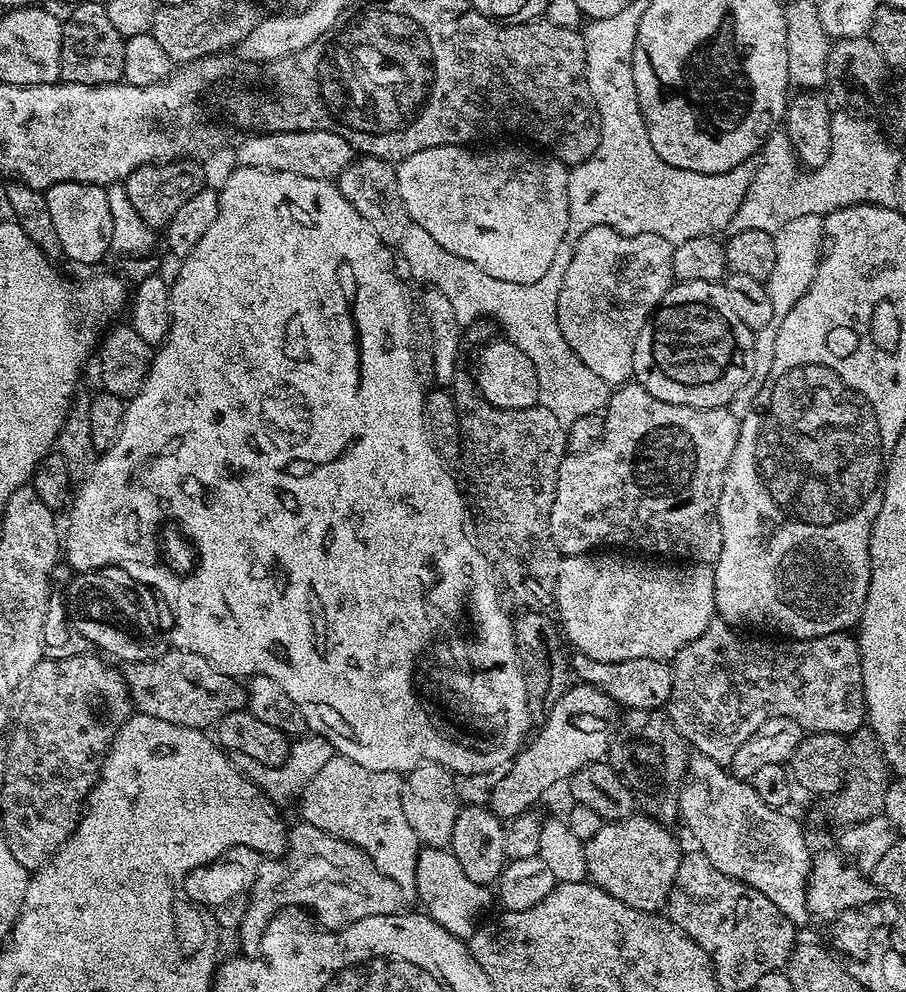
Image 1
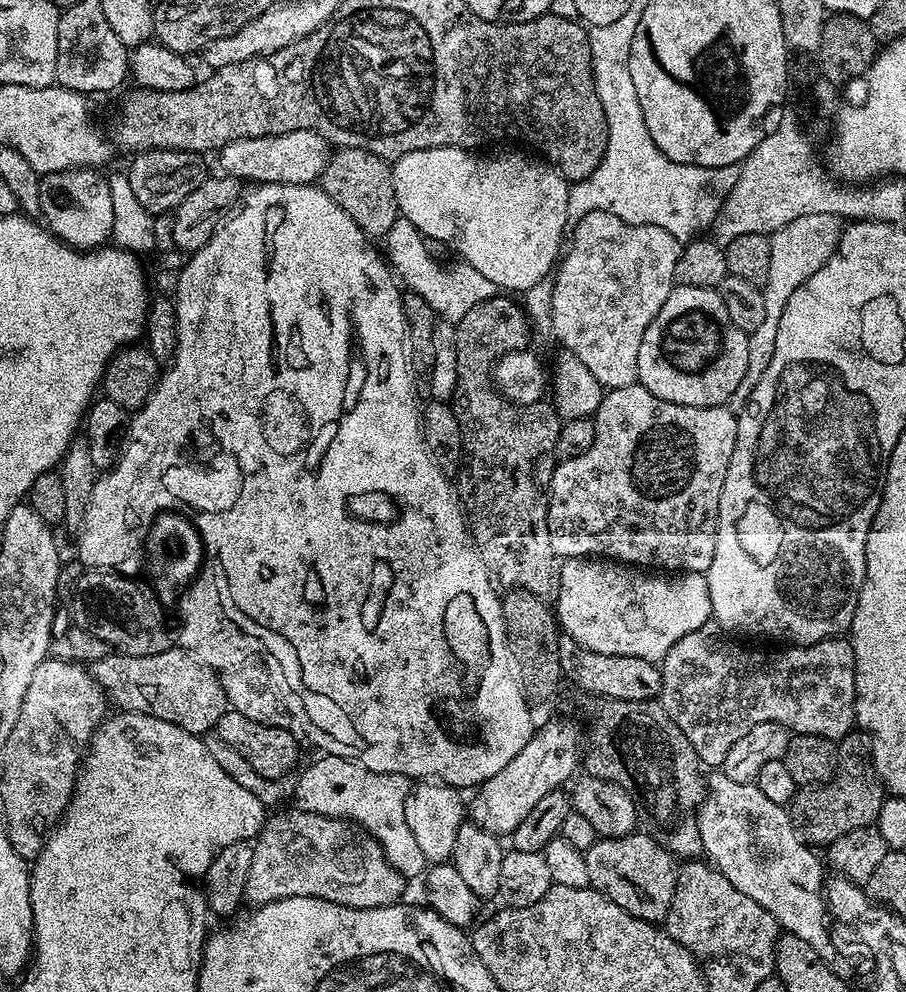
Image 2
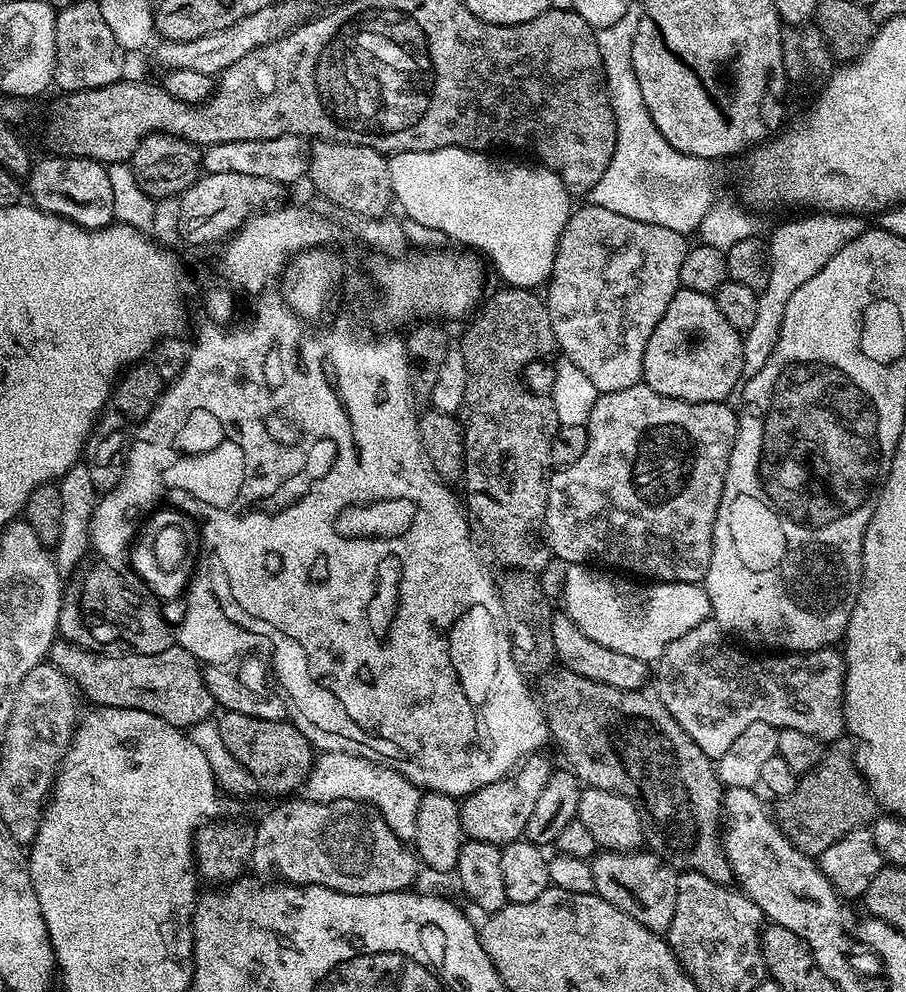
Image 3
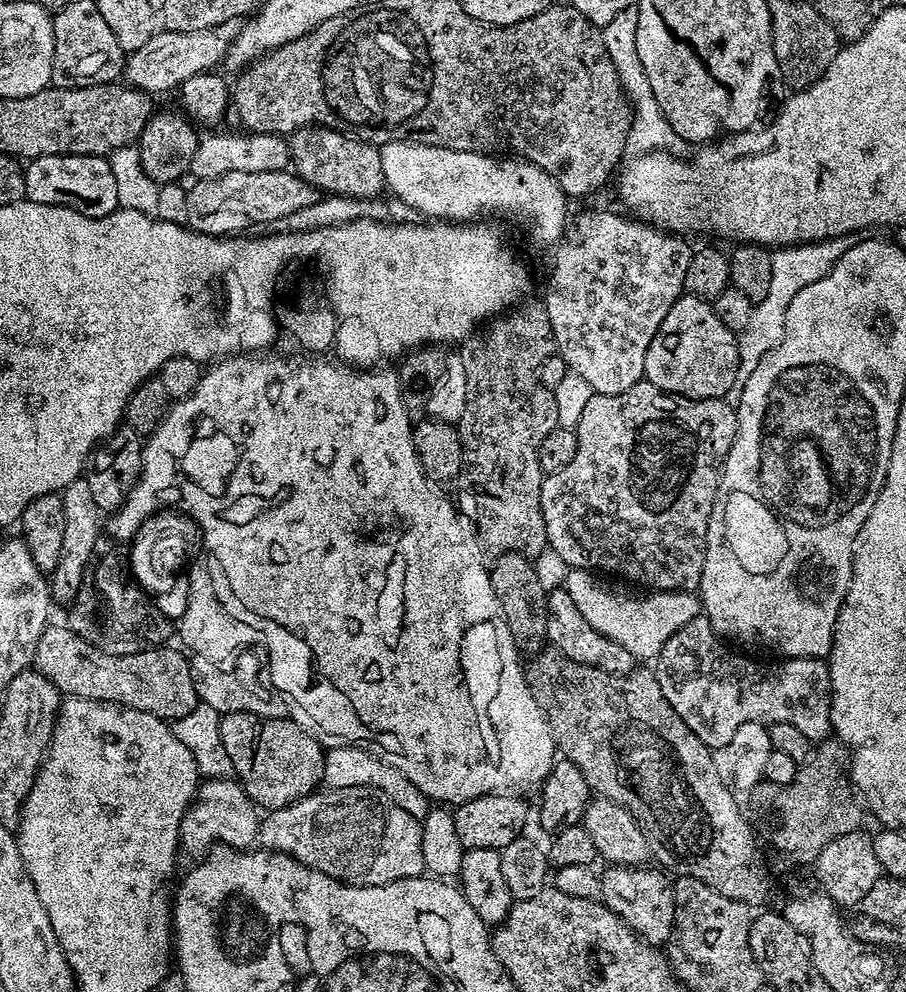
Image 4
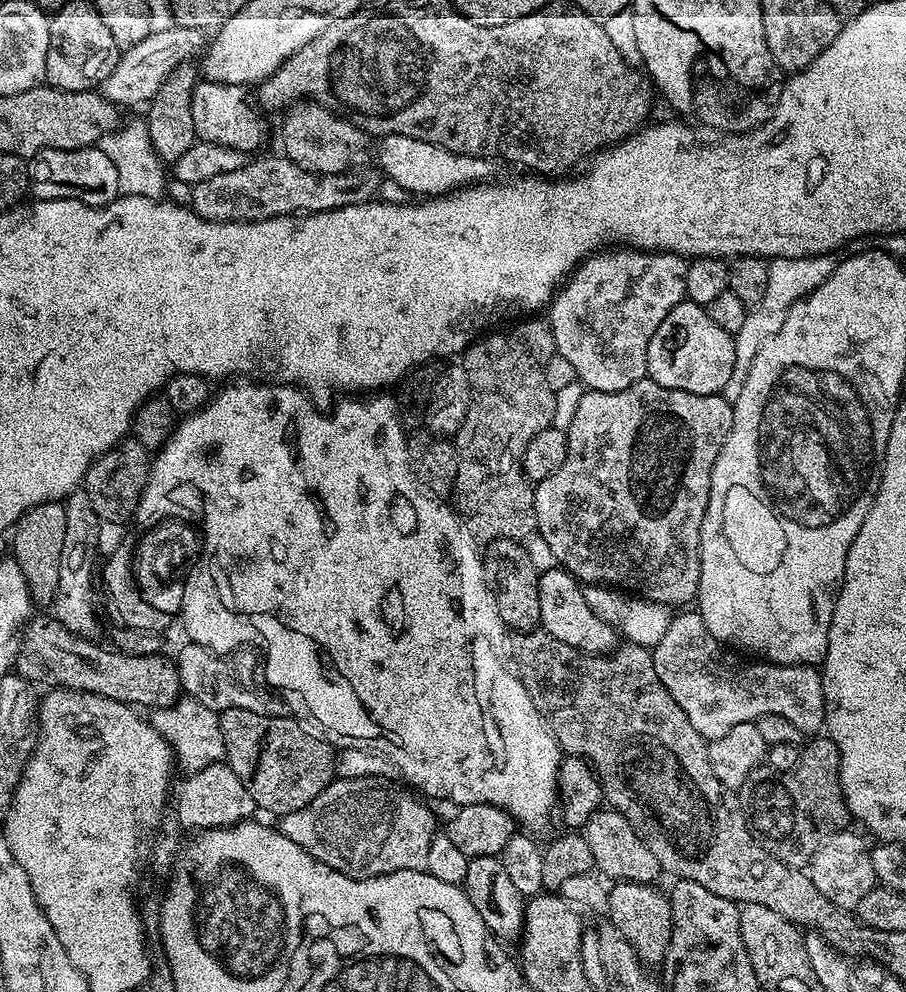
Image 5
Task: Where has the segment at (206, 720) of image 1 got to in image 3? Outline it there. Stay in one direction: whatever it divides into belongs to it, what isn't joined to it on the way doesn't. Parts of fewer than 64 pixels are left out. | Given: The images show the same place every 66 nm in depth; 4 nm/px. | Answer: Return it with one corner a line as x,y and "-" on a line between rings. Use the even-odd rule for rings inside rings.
60,638
53,643
50,660
76,685
83,699
85,696
93,700
93,705
146,710
146,714
154,714
175,728
185,730
213,715
216,699
206,686
200,661
195,660
186,649
170,646
162,650
162,654
153,656
133,651
129,651
128,656
107,655
110,655
107,651
88,651
67,638

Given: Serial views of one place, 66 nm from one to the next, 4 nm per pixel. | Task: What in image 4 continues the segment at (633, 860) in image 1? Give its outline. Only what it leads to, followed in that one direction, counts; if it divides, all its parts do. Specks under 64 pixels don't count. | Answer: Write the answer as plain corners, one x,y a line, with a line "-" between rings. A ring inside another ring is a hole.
608,866
603,870
605,872
599,873
599,899
602,903
614,914
618,914
618,918
622,918
622,922
626,922
626,926
630,926
634,934
642,937
647,944
667,945
674,926
674,910
676,909
673,881
656,866
635,868

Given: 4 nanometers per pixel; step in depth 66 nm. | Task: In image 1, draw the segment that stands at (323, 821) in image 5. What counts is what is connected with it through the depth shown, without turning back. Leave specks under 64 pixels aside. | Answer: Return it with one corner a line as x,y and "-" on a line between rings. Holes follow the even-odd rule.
296,822
296,825
287,829
288,841
284,854
280,857
263,859
257,868
257,874
249,887
252,893
250,906
239,917
239,926
236,935
242,946
241,951
245,955
255,955
260,948
261,936
272,917
280,911
293,908
313,908
316,911
319,927
325,930
345,928
348,924
358,922
362,918
371,916
391,916
401,911
400,899
402,893
398,885
390,878
373,866
370,857
343,840
336,840
328,836
322,830
303,822

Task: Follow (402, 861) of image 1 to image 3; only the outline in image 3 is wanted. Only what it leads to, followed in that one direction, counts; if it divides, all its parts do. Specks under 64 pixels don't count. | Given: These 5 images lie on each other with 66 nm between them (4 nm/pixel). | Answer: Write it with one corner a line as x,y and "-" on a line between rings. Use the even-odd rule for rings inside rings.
320,752
313,759
310,774
302,785
302,796
306,800
324,804
336,799
350,799
371,806
384,817
388,831
402,842
412,842
416,839
416,819
421,795
421,789
393,768
349,752

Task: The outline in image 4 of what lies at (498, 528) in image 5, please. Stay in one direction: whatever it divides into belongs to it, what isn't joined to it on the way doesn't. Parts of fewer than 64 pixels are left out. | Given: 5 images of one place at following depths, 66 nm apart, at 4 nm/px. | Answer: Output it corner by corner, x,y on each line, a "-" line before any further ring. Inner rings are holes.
521,302
511,310
489,319
483,327
473,331
472,335
459,345
458,354
462,358
462,366
466,366
466,410
462,410
462,418
458,425
460,449
462,450
462,464
460,465
460,475
454,481
454,487
456,487
457,497
455,496
455,499
458,501
460,513
476,529
479,543
485,549
493,548
493,553
496,554
518,552
523,556
534,558
543,548
548,547
546,522
542,518
542,506
540,505
540,491
542,490
542,482
546,474
538,462
538,446
542,446
542,438
546,438
546,434
550,434
550,430
558,427
558,406
554,406
552,389
547,388
540,380
540,367
542,366
542,362
546,362
546,358
550,358
556,352
554,330
550,330
550,318
546,314
543,303
528,303

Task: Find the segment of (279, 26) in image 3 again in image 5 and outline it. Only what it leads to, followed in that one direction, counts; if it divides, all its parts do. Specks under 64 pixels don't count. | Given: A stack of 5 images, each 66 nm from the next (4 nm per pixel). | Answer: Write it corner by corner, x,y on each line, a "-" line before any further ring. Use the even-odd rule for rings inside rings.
157,27
146,38
142,38
138,46
123,49
118,58
118,66
114,66
114,70
110,70
110,74
106,74
106,78
100,83
100,95
124,110
131,104
147,105
158,94
158,86
162,86
166,78
170,78
170,74
178,70
178,66
189,63
205,51
206,36
201,29
171,27

